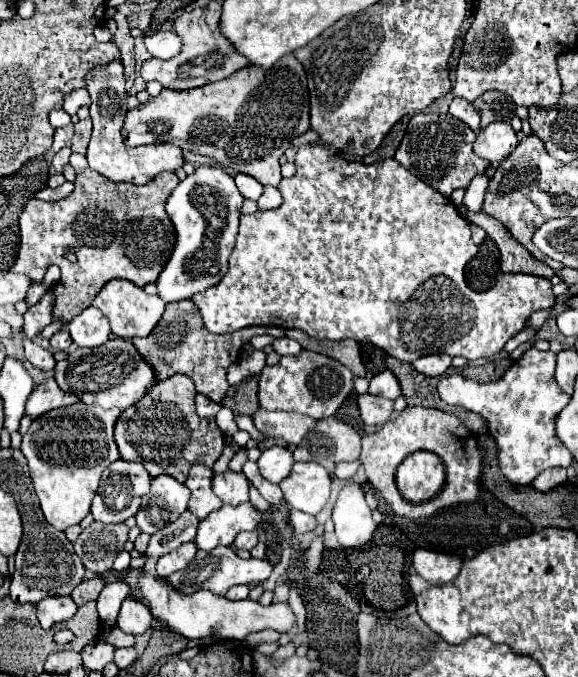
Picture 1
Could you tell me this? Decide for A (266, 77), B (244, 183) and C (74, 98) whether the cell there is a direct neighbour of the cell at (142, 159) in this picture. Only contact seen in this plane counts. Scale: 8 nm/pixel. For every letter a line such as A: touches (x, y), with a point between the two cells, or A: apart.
A: touches (143, 145)
B: apart
C: touches (88, 94)

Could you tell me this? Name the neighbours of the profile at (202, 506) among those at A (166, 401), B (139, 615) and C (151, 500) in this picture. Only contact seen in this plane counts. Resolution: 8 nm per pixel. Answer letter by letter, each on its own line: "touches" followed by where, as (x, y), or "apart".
A: touches (193, 466)
B: apart
C: touches (189, 494)

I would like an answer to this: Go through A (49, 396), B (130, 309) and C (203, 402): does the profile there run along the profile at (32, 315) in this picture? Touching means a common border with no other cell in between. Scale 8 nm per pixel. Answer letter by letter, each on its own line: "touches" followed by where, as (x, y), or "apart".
A: apart
B: apart
C: apart

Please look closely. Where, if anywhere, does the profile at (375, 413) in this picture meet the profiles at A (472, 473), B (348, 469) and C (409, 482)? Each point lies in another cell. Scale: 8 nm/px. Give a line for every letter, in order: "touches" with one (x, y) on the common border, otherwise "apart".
A: touches (383, 424)
B: apart
C: apart

